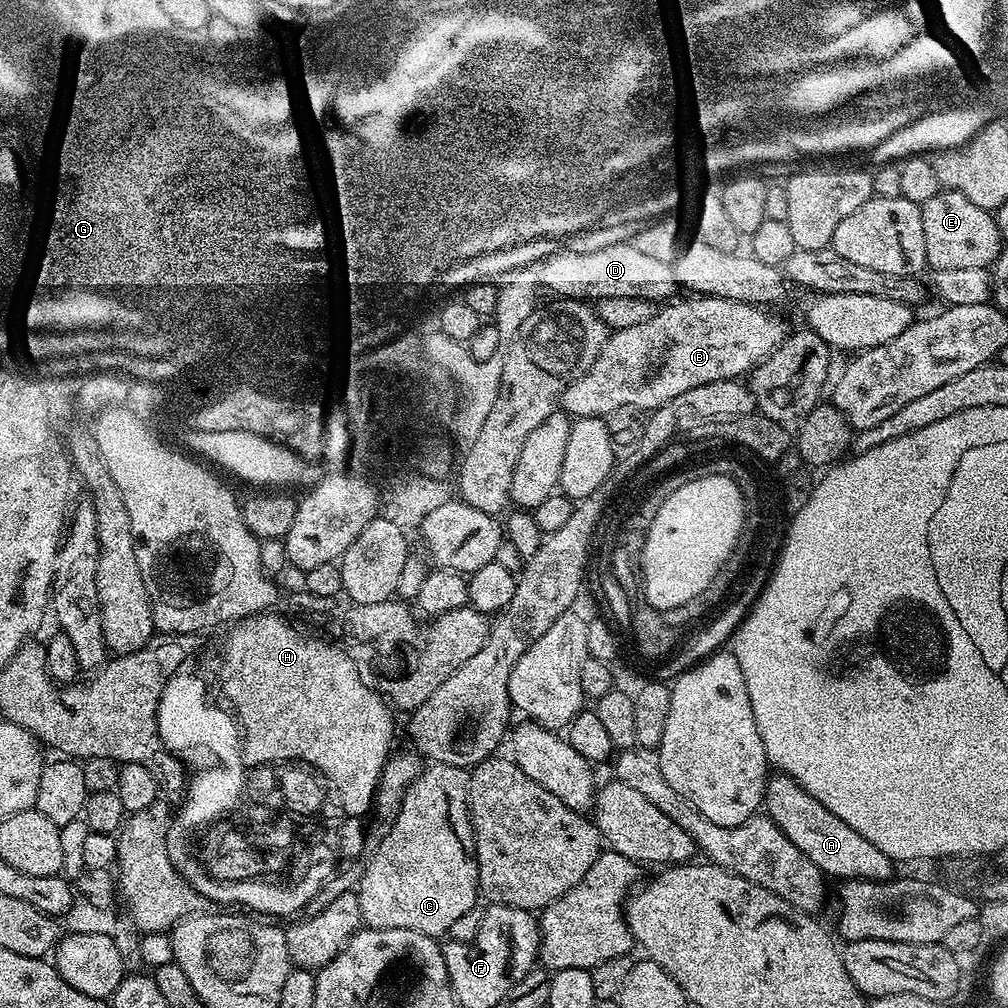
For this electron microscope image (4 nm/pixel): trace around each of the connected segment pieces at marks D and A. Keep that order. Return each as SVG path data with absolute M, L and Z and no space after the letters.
M632 242L604 244L589 252L564 250L560 254L564 260L560 260L559 270L548 272L548 268L544 268L544 288L565 300L599 302L606 298L646 298L664 302L677 295L678 285L671 263L664 258L639 253Z
M776 774L769 779L763 807L766 815L782 830L782 834L786 834L786 838L790 838L794 846L798 846L798 850L802 850L802 854L806 854L806 858L810 858L810 862L814 862L814 866L818 866L825 877L837 876L840 882L893 879L893 860L882 854L874 842L862 838L858 830L850 830L850 826L846 826L838 814L830 814L830 810L826 810L818 798L805 792L792 777Z

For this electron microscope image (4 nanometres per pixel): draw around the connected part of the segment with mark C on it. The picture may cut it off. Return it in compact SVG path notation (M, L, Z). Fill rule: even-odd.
M432 762L406 790L407 803L399 824L372 861L367 880L360 880L358 885L362 921L367 927L418 930L440 938L475 906L480 896L480 883L472 814L468 811L468 777L463 767Z

